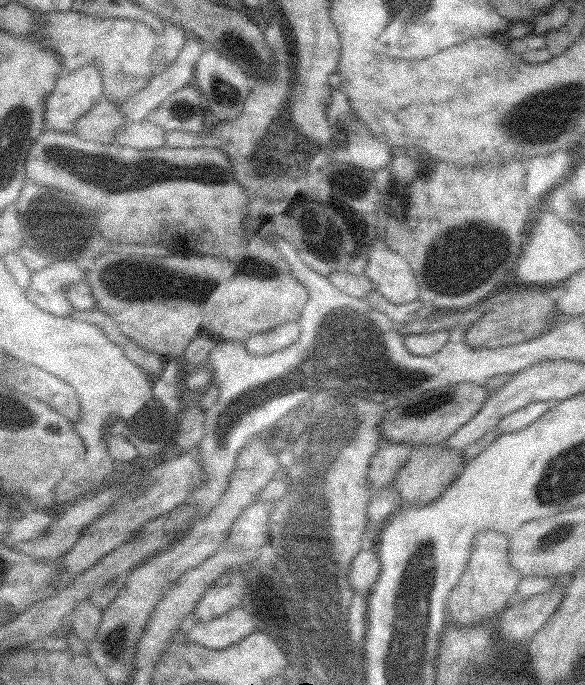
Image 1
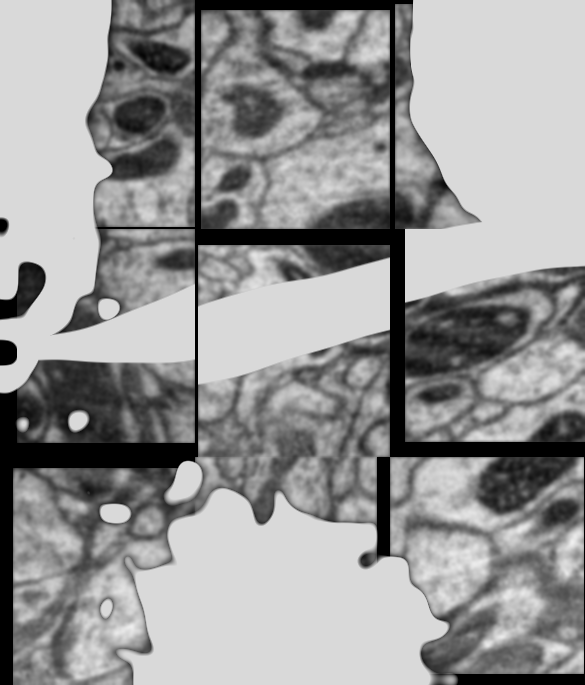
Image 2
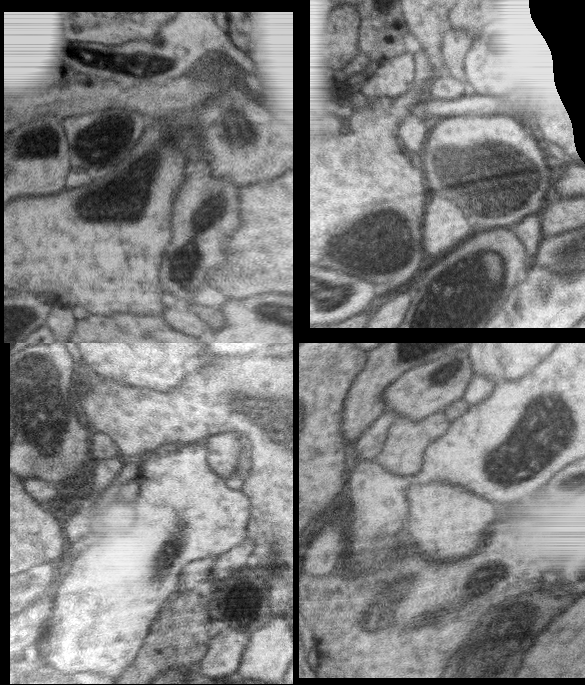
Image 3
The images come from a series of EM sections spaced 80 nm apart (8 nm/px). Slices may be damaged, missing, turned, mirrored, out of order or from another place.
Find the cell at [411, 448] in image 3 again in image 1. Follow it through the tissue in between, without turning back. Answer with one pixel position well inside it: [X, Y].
[431, 470]

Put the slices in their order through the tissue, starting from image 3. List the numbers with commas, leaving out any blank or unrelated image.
3, 2, 1

